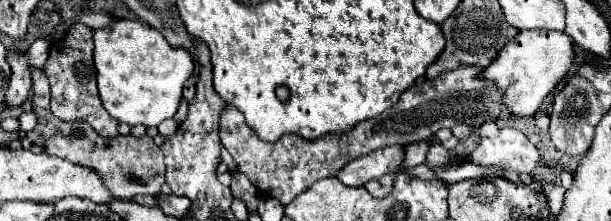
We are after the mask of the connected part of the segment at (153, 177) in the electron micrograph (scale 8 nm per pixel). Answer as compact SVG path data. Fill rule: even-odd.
M31 67L31 75L33 75L33 113L37 115L39 123L21 141L23 149L31 153L57 155L71 163L91 167L101 175L107 189L111 189L111 193L117 199L133 199L135 195L155 195L161 191L161 185L165 183L163 151L161 147L155 145L151 135L147 133L143 137L119 135L113 139L105 139L87 121L61 121L49 109L49 79L45 77L45 71Z

